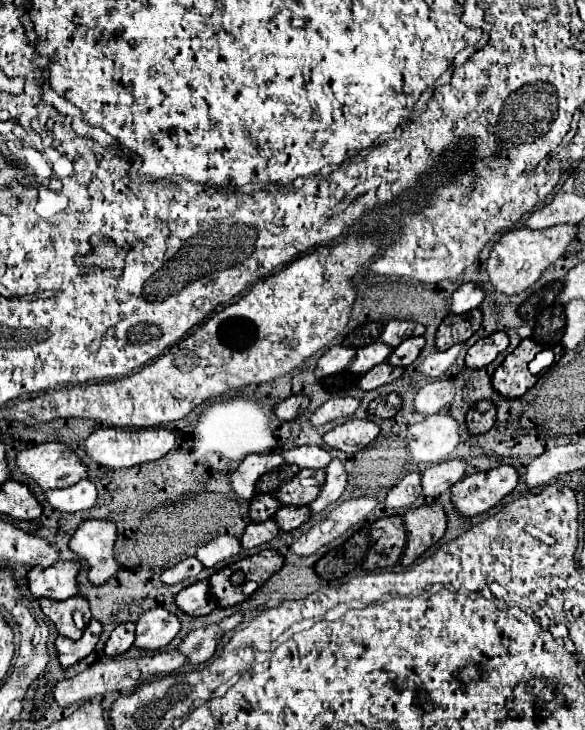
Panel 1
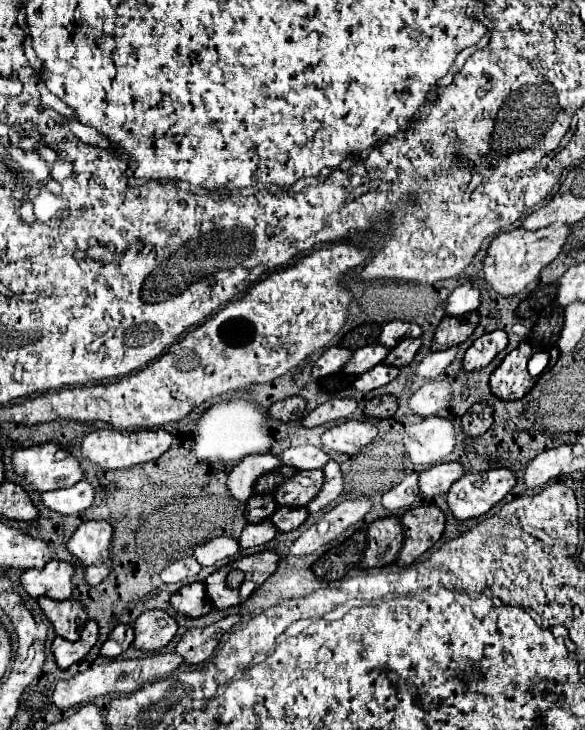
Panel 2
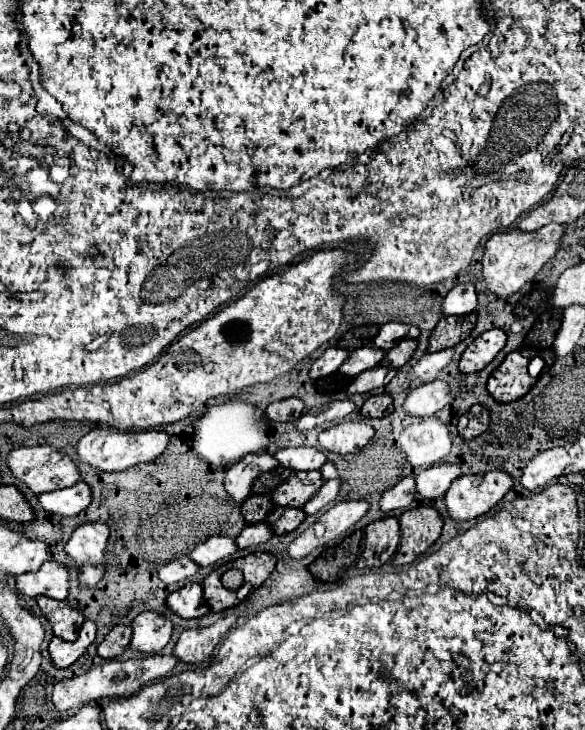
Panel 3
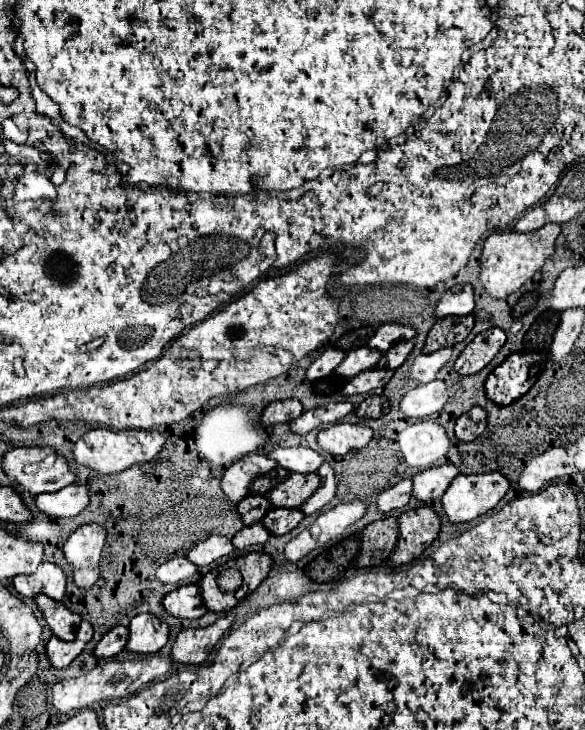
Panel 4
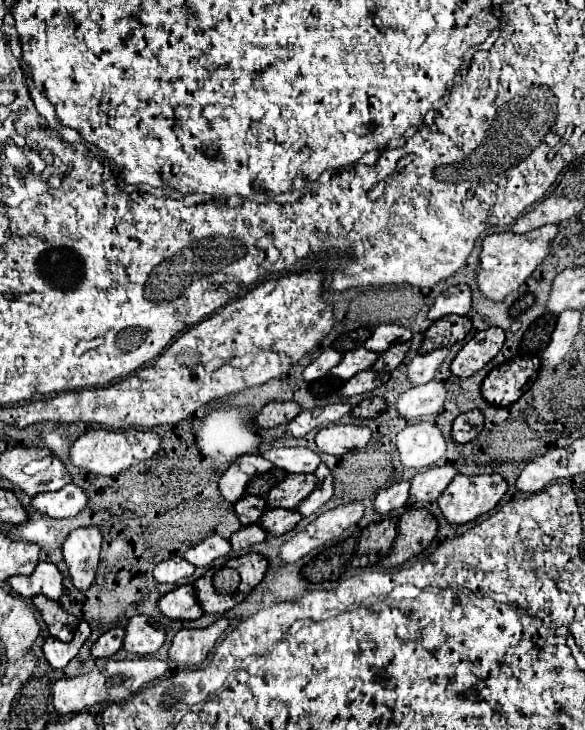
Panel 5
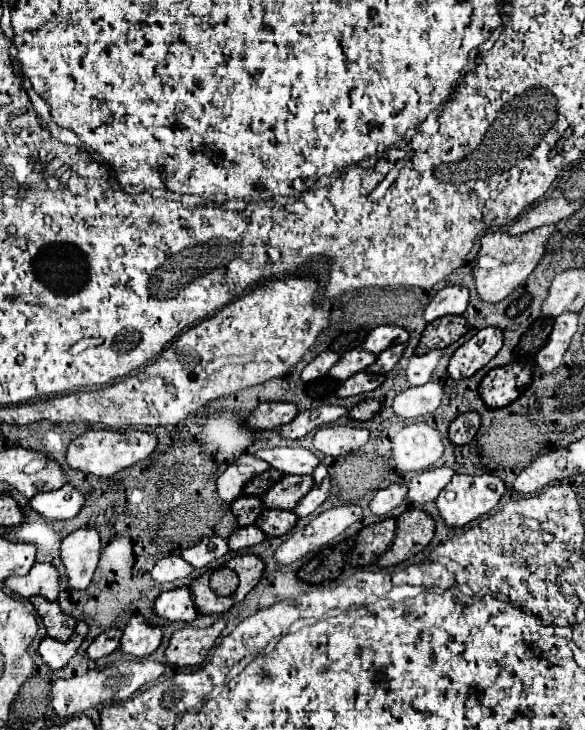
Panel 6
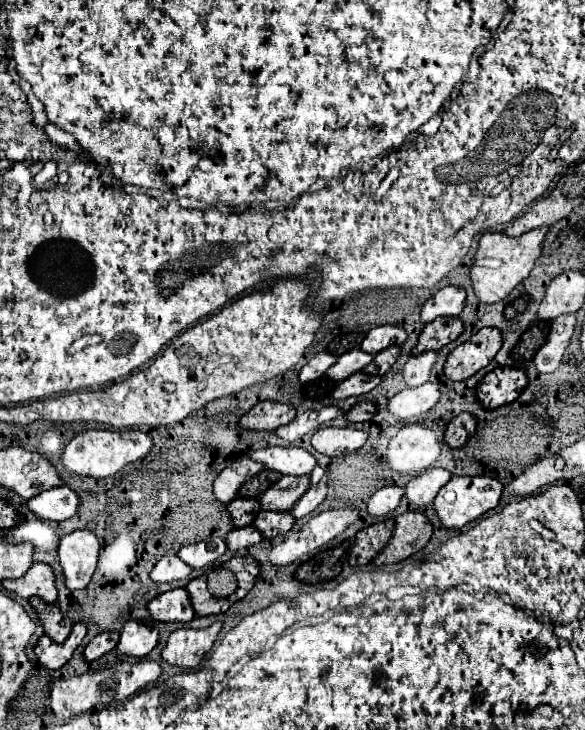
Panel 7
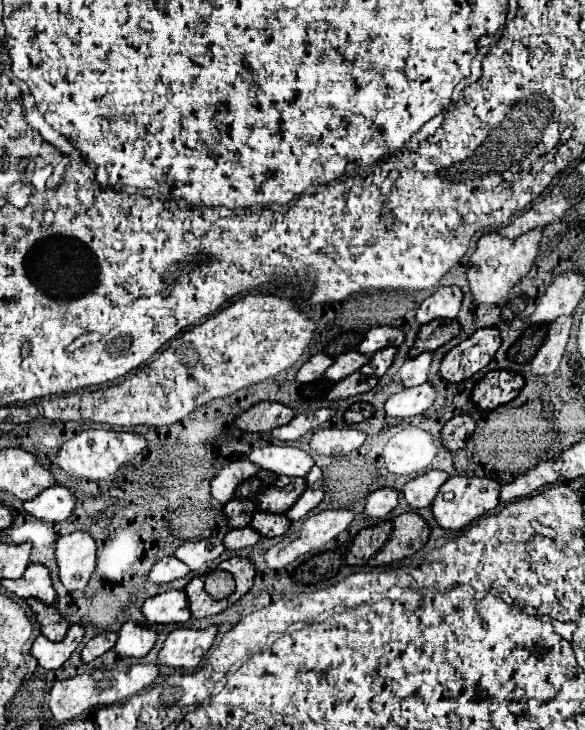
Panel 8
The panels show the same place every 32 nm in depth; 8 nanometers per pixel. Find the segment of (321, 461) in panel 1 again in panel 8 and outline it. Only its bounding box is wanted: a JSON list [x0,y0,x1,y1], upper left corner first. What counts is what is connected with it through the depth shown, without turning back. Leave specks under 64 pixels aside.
[248,444,314,478]

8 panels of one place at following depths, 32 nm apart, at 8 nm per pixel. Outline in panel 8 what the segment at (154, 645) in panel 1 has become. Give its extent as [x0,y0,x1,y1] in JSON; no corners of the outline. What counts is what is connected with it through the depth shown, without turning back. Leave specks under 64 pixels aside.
[114,622,156,658]

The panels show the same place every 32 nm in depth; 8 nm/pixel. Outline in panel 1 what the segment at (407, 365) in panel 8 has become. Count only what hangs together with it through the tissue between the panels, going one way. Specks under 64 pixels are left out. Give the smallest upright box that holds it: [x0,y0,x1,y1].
[420,344,462,378]

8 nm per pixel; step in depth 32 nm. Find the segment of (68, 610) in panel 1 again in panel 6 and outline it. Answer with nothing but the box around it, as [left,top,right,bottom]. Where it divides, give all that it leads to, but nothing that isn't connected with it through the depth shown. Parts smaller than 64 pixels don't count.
[30,596,76,642]

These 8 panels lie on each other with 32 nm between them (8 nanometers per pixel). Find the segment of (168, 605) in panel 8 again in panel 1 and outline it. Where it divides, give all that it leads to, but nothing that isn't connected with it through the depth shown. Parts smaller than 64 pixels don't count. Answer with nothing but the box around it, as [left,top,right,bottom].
[174,580,218,616]

